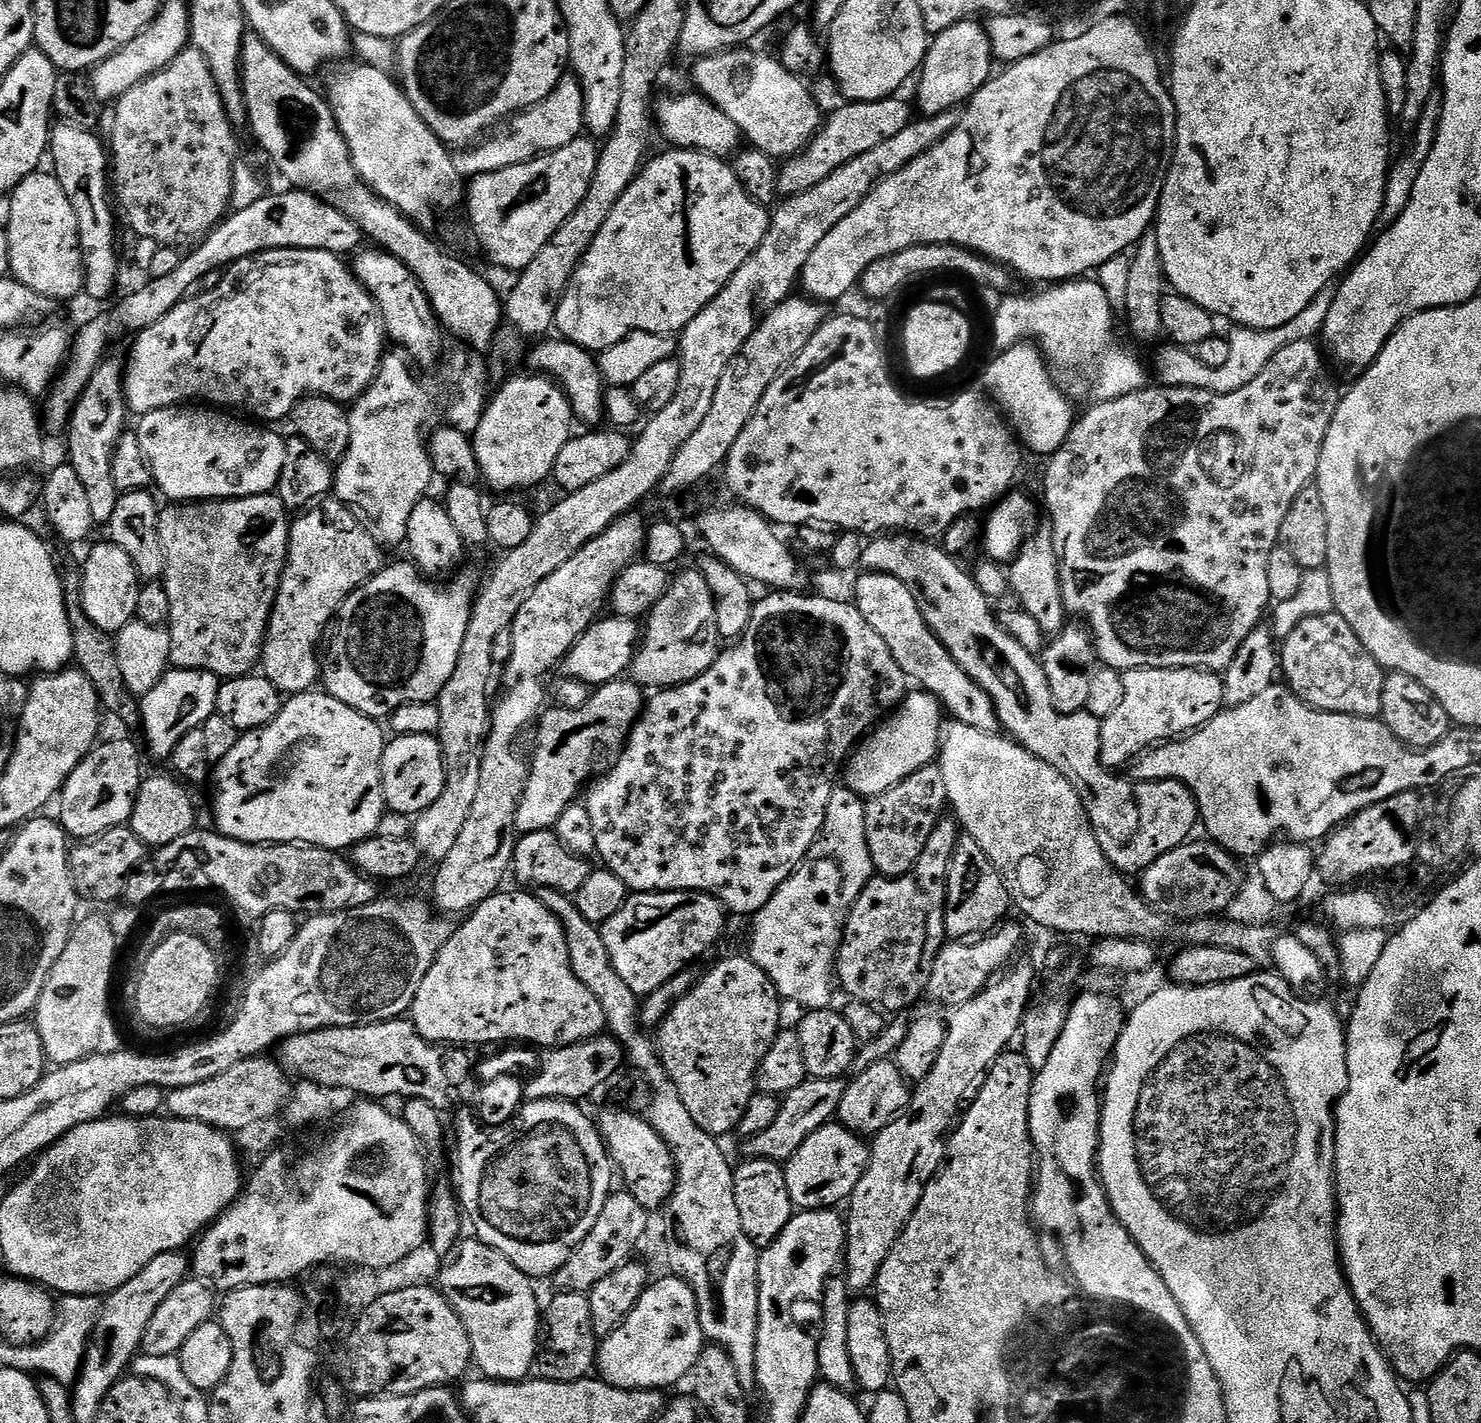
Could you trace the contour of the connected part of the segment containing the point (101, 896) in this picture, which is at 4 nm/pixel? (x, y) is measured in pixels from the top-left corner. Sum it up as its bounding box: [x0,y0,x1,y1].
[70,826,146,904]

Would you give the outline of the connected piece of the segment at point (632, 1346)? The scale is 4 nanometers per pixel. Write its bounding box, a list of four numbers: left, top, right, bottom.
[598,1274,706,1390]

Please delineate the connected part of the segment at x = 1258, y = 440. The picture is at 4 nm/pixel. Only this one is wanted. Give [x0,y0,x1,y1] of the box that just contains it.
[1044,341,1342,674]

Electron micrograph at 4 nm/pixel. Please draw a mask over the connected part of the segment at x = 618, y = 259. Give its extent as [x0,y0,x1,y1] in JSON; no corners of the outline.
[555,151,770,354]

